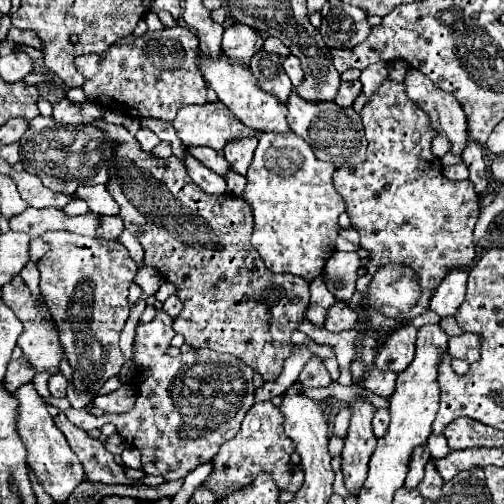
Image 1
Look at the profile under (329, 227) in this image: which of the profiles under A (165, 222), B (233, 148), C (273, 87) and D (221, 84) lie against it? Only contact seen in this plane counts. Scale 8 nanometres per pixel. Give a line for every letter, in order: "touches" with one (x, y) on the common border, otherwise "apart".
A: touches (260, 254)
B: touches (252, 156)
C: apart
D: touches (275, 133)

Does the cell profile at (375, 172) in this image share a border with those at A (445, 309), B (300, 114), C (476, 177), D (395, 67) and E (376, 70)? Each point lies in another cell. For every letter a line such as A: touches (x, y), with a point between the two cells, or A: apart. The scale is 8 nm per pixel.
A: touches (442, 280)
B: touches (358, 162)
C: touches (473, 186)
D: touches (395, 80)
E: touches (378, 86)

